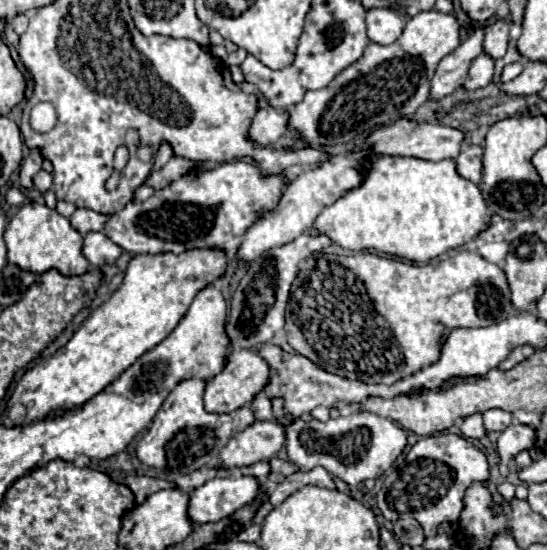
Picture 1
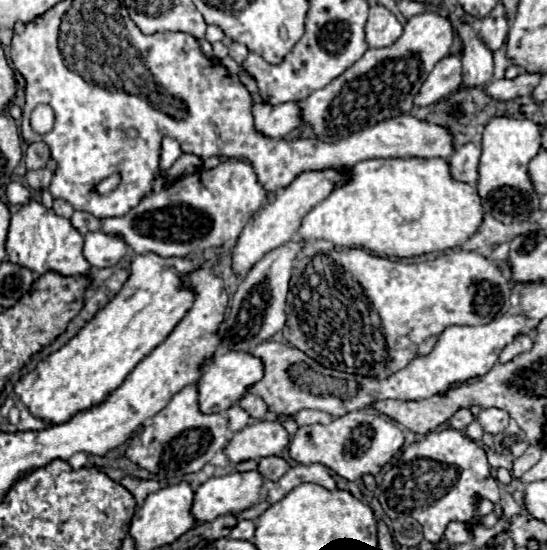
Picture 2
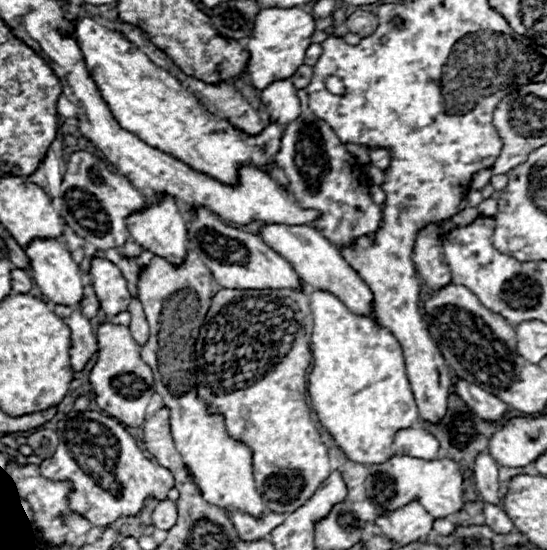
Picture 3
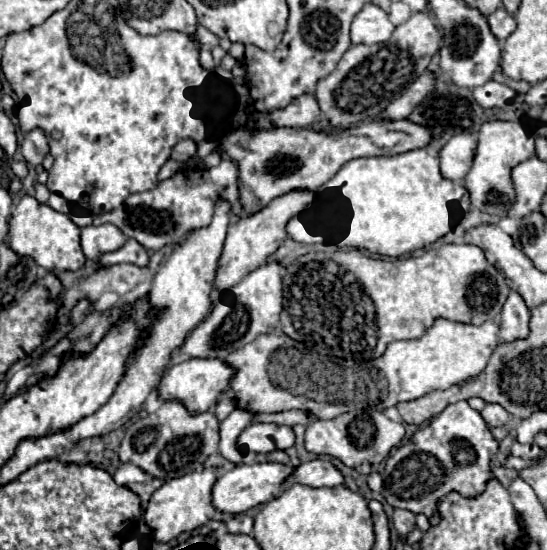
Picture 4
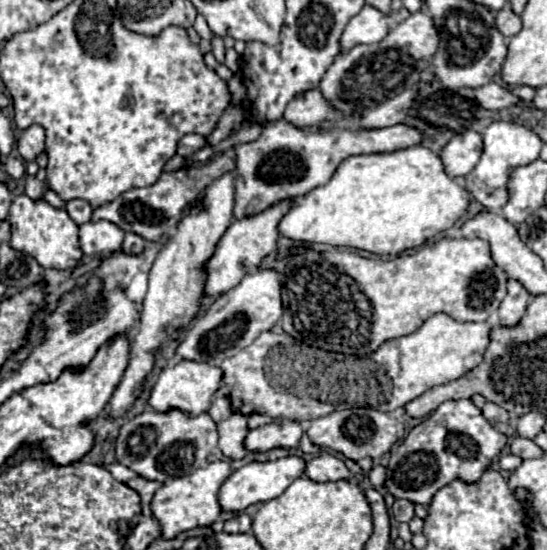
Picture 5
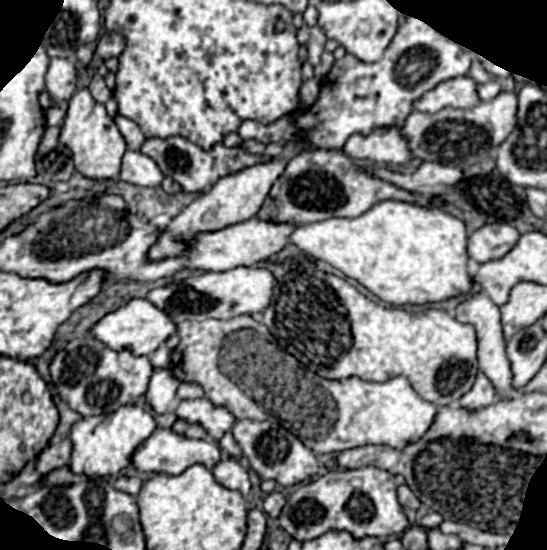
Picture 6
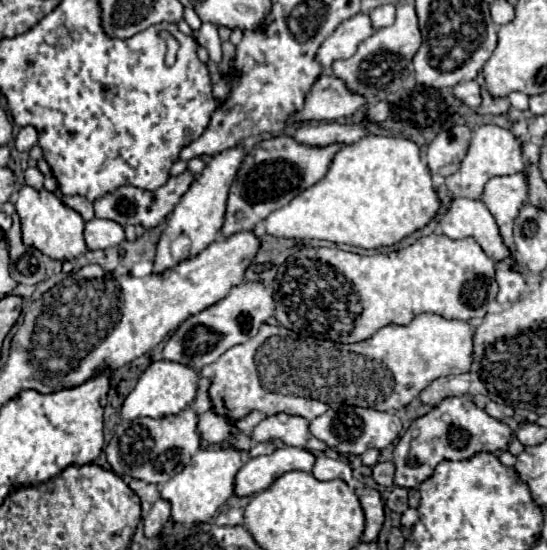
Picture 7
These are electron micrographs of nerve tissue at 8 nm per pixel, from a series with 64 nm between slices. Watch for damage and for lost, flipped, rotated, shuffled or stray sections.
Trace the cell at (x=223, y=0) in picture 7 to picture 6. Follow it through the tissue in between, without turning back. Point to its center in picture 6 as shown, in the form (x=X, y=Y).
(x=366, y=26)

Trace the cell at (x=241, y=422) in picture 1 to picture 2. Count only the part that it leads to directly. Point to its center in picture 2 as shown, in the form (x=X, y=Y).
(x=238, y=419)

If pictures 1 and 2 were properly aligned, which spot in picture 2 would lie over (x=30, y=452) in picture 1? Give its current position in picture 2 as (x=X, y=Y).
(x=29, y=453)

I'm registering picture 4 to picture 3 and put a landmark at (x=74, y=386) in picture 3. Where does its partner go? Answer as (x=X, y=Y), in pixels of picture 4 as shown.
(x=355, y=488)

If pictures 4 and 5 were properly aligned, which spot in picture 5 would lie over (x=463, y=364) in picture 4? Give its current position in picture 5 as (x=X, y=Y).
(x=462, y=363)

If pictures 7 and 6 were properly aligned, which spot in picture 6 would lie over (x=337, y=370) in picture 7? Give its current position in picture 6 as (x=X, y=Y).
(x=292, y=386)

